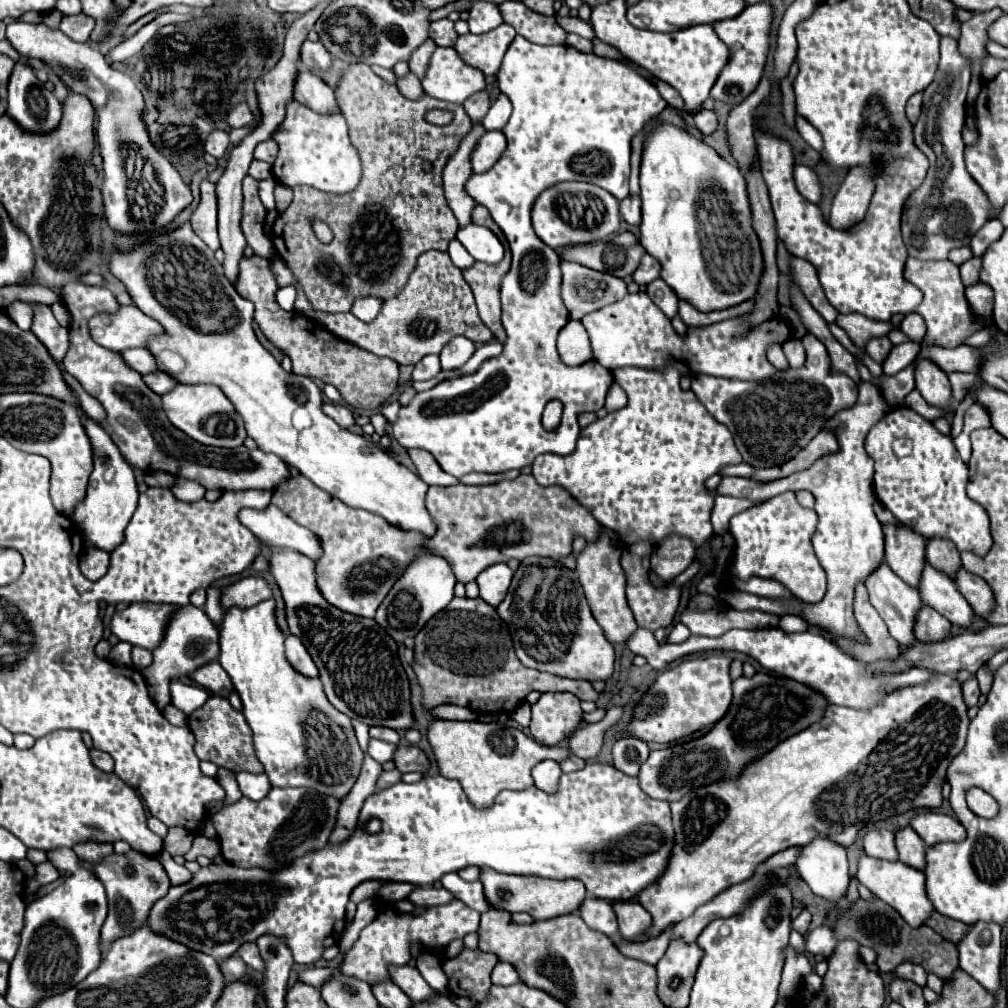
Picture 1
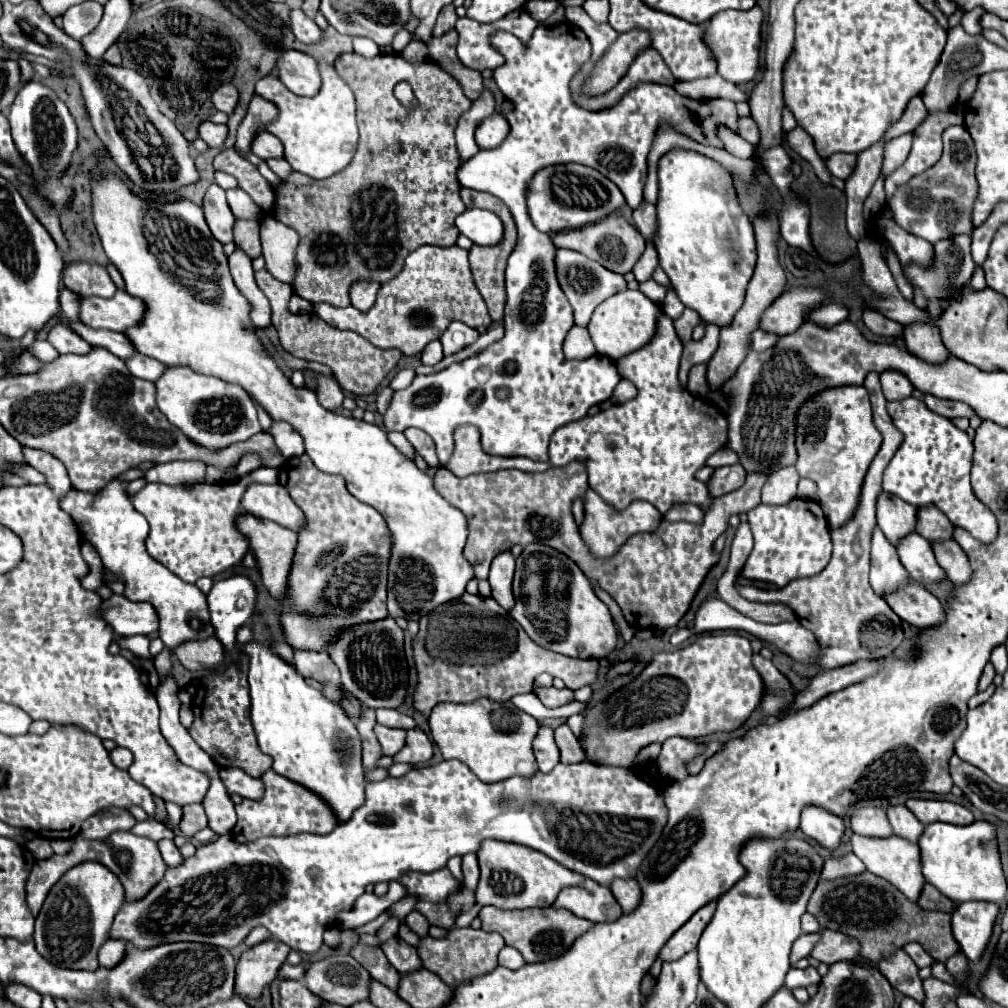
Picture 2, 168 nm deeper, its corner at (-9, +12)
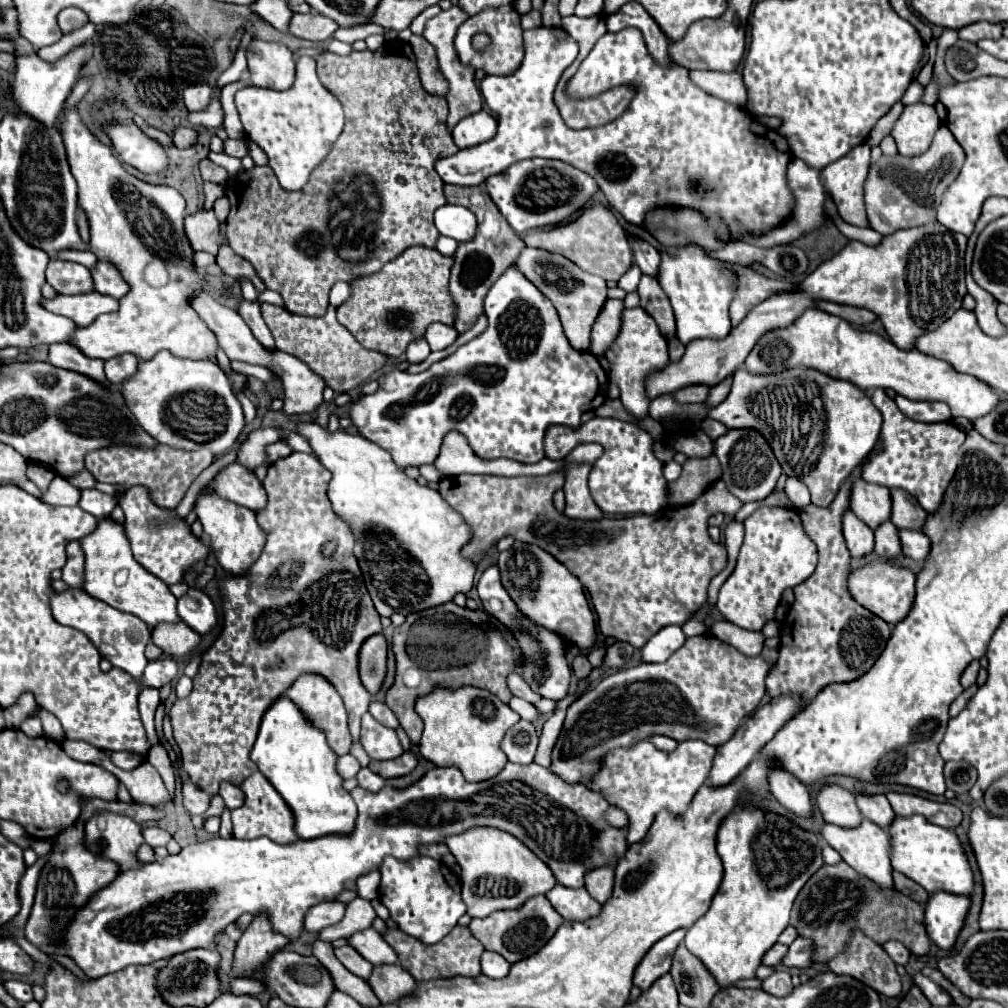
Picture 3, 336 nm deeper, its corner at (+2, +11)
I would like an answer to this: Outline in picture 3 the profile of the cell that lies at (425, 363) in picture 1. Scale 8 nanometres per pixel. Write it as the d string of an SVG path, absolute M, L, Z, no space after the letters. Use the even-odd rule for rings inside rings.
M415 339L413 343L409 343L409 347L405 351L409 363L421 363L423 359L427 359L429 353L431 353L431 349L429 349L429 343L425 339Z

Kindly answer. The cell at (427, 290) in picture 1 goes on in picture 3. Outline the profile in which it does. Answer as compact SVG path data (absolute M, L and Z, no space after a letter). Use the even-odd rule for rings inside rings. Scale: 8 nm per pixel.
M409 247L397 259L383 265L381 271L357 277L349 283L351 297L337 307L337 321L347 327L363 347L399 357L411 341L423 337L427 325L453 325L455 307L451 307L447 289L451 265L451 257L439 257L433 249Z

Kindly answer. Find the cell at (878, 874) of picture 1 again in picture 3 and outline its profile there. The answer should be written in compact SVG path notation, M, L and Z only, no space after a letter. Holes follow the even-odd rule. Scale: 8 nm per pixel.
M863 819L859 827L851 827L851 829L827 823L821 827L821 835L835 851L839 851L843 861L847 865L851 865L857 873L873 879L875 883L879 883L883 887L893 887L893 881L891 881L893 867L891 867L891 859L889 859L889 835L885 829Z

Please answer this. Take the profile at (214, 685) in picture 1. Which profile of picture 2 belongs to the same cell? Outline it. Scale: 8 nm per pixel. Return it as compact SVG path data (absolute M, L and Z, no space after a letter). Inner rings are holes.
M218 638L192 640L192 644L184 644L182 648L176 648L174 656L188 670L200 670L200 668L214 670L224 662L224 648Z

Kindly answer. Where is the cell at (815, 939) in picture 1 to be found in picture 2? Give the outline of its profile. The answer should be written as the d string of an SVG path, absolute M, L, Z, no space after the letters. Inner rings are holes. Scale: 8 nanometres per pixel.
M822 930L812 932L812 934L802 934L802 936L794 942L794 948L792 948L792 954L790 954L791 966L796 964L798 960L806 958L806 956L812 952L812 948L814 948L816 942L820 940L820 936L822 936Z

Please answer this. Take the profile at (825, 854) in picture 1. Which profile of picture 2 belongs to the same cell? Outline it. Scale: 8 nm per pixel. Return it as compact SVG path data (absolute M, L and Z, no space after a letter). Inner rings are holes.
M804 808L800 830L808 838L814 838L814 842L818 842L822 848L834 850L840 846L846 828L842 818L826 812L824 808Z

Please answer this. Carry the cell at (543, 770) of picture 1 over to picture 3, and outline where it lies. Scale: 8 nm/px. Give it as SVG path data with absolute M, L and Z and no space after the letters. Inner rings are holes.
M519 721L517 725L513 725L503 741L501 741L501 749L507 755L507 759L511 763L519 763L519 765L527 765L533 761L535 751L537 751L537 733L531 721Z

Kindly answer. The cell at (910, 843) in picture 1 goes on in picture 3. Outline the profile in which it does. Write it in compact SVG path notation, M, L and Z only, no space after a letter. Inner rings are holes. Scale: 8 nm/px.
M855 795L855 803L863 817L883 829L887 829L895 819L895 813L885 795Z

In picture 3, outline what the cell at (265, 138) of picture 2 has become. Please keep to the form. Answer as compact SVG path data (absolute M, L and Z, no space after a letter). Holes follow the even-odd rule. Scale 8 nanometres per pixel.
M227 139L225 143L223 143L223 153L225 155L231 155L231 157L237 157L237 159L241 159L241 157L245 157L247 155L247 147L245 147L245 141L243 139Z

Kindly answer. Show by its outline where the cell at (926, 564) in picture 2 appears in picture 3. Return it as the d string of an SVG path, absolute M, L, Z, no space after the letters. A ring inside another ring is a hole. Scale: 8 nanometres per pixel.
M891 521L881 523L873 533L875 533L875 553L879 557L895 559L903 553L899 545L899 531Z

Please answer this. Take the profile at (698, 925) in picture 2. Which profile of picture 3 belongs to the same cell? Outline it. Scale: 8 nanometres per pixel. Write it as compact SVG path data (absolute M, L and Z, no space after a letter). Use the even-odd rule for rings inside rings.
M679 929L679 931L673 931L667 937L659 939L637 965L633 985L637 985L641 991L645 991L645 989L649 989L651 983L655 983L659 977L669 973L673 951L683 941L683 937L685 937L685 929Z

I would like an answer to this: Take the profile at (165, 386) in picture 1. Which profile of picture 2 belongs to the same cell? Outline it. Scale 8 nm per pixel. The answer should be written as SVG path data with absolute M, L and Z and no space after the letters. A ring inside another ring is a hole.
M136 354L132 356L130 360L126 360L126 364L130 366L130 372L142 380L150 380L150 382L156 382L164 372L166 372L166 364L150 358L150 356L142 356L142 354Z

